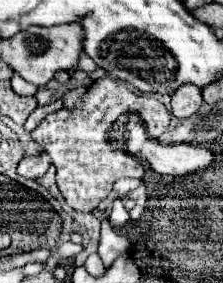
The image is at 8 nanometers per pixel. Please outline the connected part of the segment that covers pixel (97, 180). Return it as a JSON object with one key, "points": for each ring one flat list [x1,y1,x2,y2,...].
{"points":[[110,78,96,80,88,92,84,94,82,102,70,112,70,110,58,110,50,116,46,116,36,130,32,132,32,138,42,144,44,152,36,158,28,158,22,162,22,172,28,178,42,176,50,164,56,166,56,184,64,198,74,210,80,212,92,212,112,190,112,184,118,178,142,178,144,166,138,164,138,160,122,150,112,150,108,142,108,132,112,130,112,124,122,114,138,114,140,120,148,128,150,138,158,138,168,126,170,126,170,112,162,102,158,102,154,96,138,94,130,90,124,82,116,82]]}

